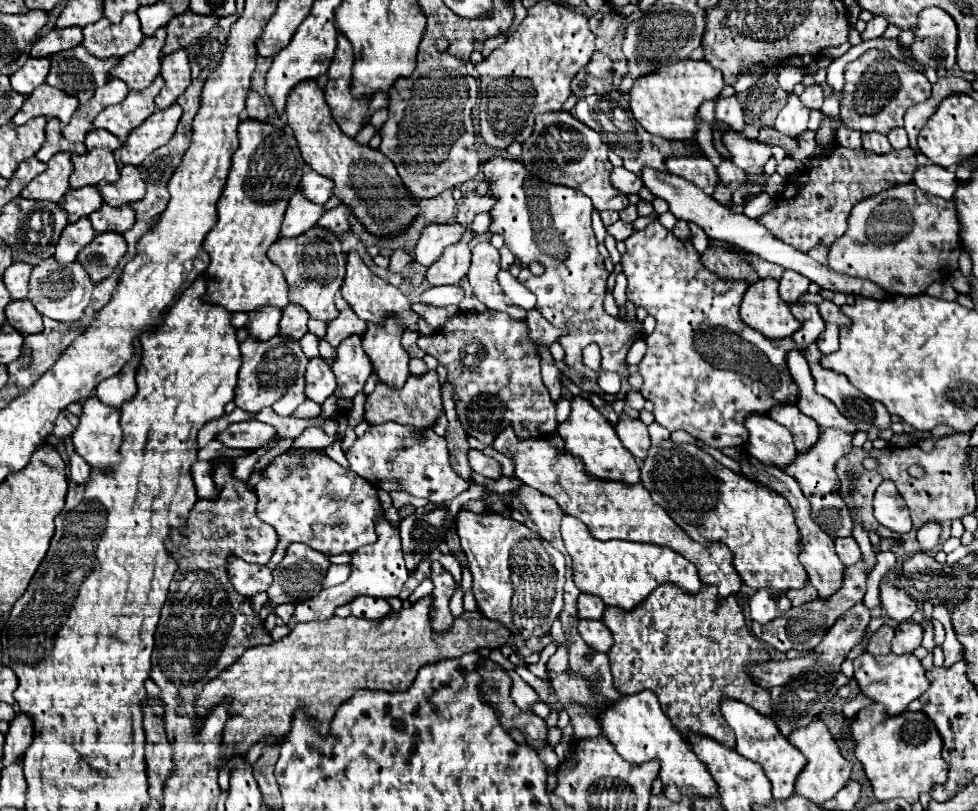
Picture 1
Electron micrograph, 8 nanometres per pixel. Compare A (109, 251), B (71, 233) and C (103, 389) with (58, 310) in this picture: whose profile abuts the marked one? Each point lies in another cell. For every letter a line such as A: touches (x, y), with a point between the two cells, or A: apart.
A: touches (86, 271)
B: touches (62, 263)
C: apart

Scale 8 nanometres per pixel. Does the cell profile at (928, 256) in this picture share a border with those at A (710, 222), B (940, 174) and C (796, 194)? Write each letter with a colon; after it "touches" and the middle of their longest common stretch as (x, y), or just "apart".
A: touches (858, 277)
B: touches (930, 193)
C: touches (863, 199)

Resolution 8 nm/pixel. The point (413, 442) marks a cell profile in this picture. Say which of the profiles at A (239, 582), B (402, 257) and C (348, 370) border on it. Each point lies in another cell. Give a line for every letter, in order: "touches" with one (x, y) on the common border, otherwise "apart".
A: touches (363, 477)
B: apart
C: apart

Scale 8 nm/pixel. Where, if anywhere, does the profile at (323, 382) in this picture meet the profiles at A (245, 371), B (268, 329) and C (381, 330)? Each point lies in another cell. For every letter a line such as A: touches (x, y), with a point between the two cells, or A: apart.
A: touches (306, 367)
B: apart
C: apart

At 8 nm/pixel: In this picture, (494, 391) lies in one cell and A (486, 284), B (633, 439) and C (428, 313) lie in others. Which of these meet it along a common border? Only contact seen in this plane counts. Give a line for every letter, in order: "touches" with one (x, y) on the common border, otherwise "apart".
A: touches (507, 313)
B: apart
C: touches (447, 319)

